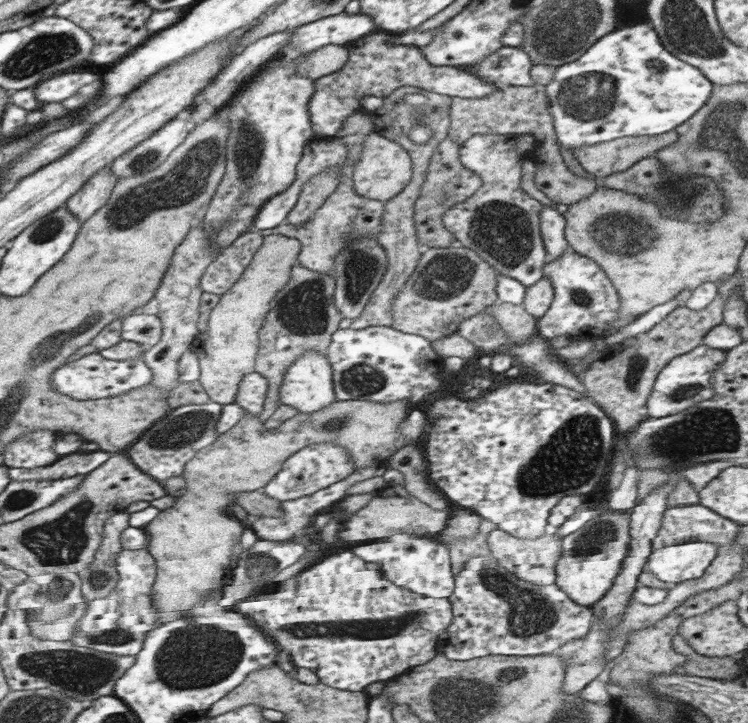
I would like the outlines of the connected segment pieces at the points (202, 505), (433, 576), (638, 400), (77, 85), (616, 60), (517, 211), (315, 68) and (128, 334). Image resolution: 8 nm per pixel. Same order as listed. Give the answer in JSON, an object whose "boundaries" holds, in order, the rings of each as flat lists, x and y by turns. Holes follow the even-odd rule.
{"boundaries":[[[271,234,271,236,265,236,265,240,263,240,259,252,253,256,251,264,245,268,245,274,243,274,243,276,241,276,241,278,239,278,239,280,237,280,237,282,221,296,219,304,213,308,211,318,209,318,209,328,207,328,207,332,199,332,197,340,191,344,193,350,199,350,197,356,199,356,201,378,199,378,197,382,205,388,205,392,209,394,209,400,211,400,211,402,217,402,217,404,221,404,221,406,231,406,231,404,235,404,237,398,239,398,239,390,241,390,239,386,241,386,241,382,243,382,249,374,253,374,253,372,261,372,261,374,267,378,269,390,267,390,267,400,265,400,265,412,263,412,261,416,247,414,247,418,243,418,239,426,235,426,235,428,233,428,231,432,227,432,227,434,221,434,221,442,217,442,217,444,215,444,213,448,209,448,209,450,201,450,201,452,197,454,197,458,193,458,193,462,189,462,189,466,187,466,187,470,185,470,185,474,183,474,183,476,187,478,187,482,189,482,189,492,187,492,185,496,177,498,177,502,175,502,173,508,163,510,163,512,161,512,161,514,145,528,147,534,151,536,151,546,149,546,147,550,157,558,157,566,159,566,159,576,157,576,157,584,155,584,153,596,155,596,155,606,161,608,161,612,173,612,173,610,179,610,179,612,191,612,195,606,201,606,201,604,211,602,211,600,215,600,217,596,221,596,223,586,235,582,235,576,233,576,235,570,233,570,233,566,231,566,231,556,233,556,233,548,235,548,235,544,239,542,239,536,243,534,243,528,247,528,247,524,241,522,241,520,231,518,231,516,227,514,227,506,233,506,233,504,235,504,235,498,233,498,235,494,241,494,241,492,255,492,255,490,265,490,265,486,267,486,267,484,277,476,277,472,283,468,283,464,285,464,287,458,291,458,291,456,297,454,299,450,305,450,307,446,333,444,333,446,339,446,341,450,345,450,345,452,349,454,349,458,351,458,355,470,363,470,363,468,377,468,381,460,391,458,397,450,401,450,401,448,405,446,405,442,401,440,401,422,407,418,407,412,411,410,411,408,407,406,407,402,377,404,377,402,365,402,365,400,361,400,361,402,347,400,347,402,337,402,337,404,329,406,329,410,321,410,321,412,317,412,317,414,297,414,297,416,289,418,287,422,283,422,281,426,277,426,275,430,267,430,267,428,265,428,267,418,271,418,271,416,277,412,277,408,281,406,281,386,283,386,283,380,285,380,285,372,287,372,301,356,305,356,307,352,319,352,319,354,323,354,323,352,329,348,329,344,331,344,331,342,329,342,329,336,333,336,333,334,337,332,337,324,339,324,339,320,343,320,343,316,339,316,337,306,333,304,333,298,331,298,331,296,335,294,335,278,325,276,325,274,317,274,317,272,307,270,307,268,303,268,303,266,299,264,299,254,301,254,301,248,303,248,299,240,295,240,295,238,285,238,285,236,281,236,281,234,277,234,277,238,281,238,281,242,273,242,273,234],[293,266,297,266,297,270,293,270,293,282,289,282,289,278,291,278,291,268,293,268],[279,290,281,290,281,294,277,296,277,302,273,302,273,310,269,310,269,308,271,308,271,300,273,300,273,296,275,296],[267,312,269,312,269,318,265,318]],[[395,534,393,538,383,538,375,542,367,542,351,548,351,552,361,558,365,564,375,562,381,570,385,570,385,578,399,588,411,590,425,598,439,598,447,600,455,590,455,578,449,572,449,548,433,542,429,536,415,536,415,534]],[[717,294,717,300,707,306,705,310,687,310,687,308,675,308,671,310,661,322,657,322,649,332,637,334,631,340,621,342,619,346,611,346,601,360,595,360,587,366,585,372,581,372,581,382,585,386,585,396,593,400,603,412,613,420,615,428,621,434,629,434,637,430,647,418,647,400,653,392,655,380,659,372,673,360,683,354,689,354,697,346,703,346,705,336,709,330,723,324,723,314,727,306,729,296]],[[73,72,73,74,59,74,49,78,43,84,35,86,37,98,41,102,47,104,63,104,69,98,73,98,75,94,79,94,85,86,93,86,93,84,101,84,99,74,91,74,91,72]],[[649,24,623,26,599,38,575,62,557,66,553,80,545,86,545,98,549,104,547,112,553,118,555,136,563,148,581,148,619,138,653,138,669,134,675,126,693,118,709,102,711,92,713,84,701,74,701,70,669,54]],[[515,134,471,136,463,146,459,146,459,164,473,172,481,180,481,186,469,200,443,214,443,226,455,238,455,244,475,250,499,272,499,276,513,278,525,288,535,286,545,276,543,266,547,260,541,236,543,206,523,188,523,166,527,160,529,154,517,150]],[[323,46,309,54,305,62,299,64,299,74,309,76,313,80,325,78,329,74,337,74,349,62,349,48,347,46]],[[139,314,139,316,127,316,125,318,125,340,137,342,145,348,155,348,163,336,165,336,165,322,161,316,153,314]]]}

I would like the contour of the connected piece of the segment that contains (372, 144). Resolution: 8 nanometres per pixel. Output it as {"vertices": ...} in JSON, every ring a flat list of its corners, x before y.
{"vertices":[[369,134,365,138,365,150,363,150,363,162,357,164,357,170,353,174,357,196,373,202,389,202,391,198,401,196,401,190,413,182,413,152,407,146,401,146,395,138]]}

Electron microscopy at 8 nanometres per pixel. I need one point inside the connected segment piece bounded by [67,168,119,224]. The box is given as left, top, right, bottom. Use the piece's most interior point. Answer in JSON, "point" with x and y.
{"point":[99,192]}

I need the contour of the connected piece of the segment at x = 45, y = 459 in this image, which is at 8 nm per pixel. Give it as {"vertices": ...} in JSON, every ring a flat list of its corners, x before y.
{"vertices":[[51,430,29,434,29,438,21,438,21,442,13,442,9,450,5,452,5,460,9,468,45,468,53,466,61,460,59,454,55,454,55,442,57,436]]}

